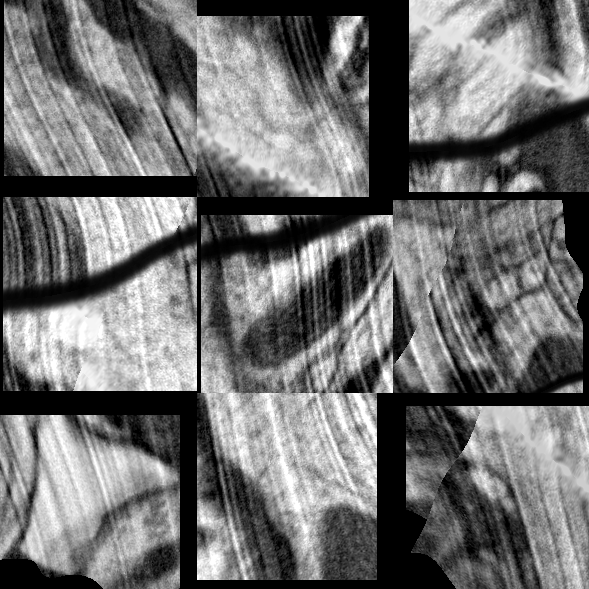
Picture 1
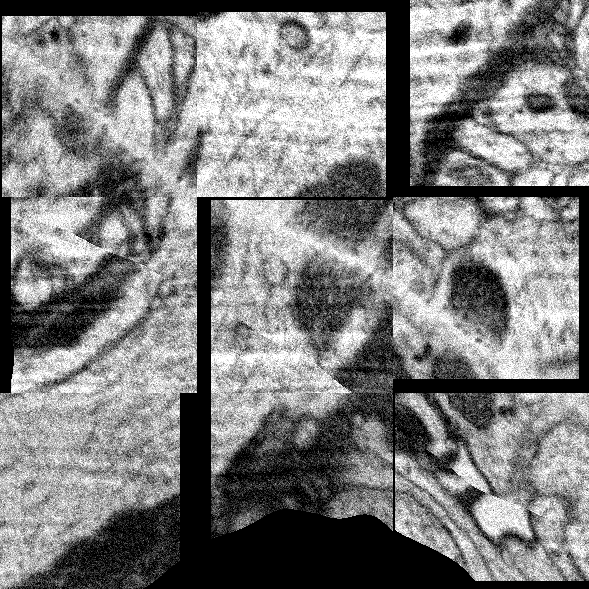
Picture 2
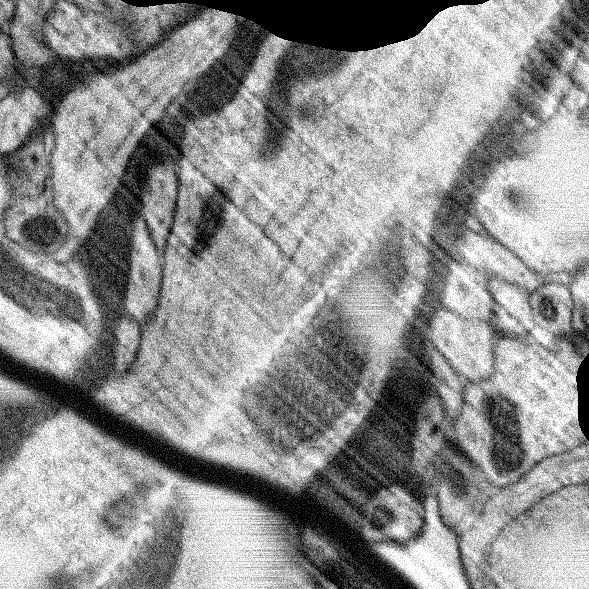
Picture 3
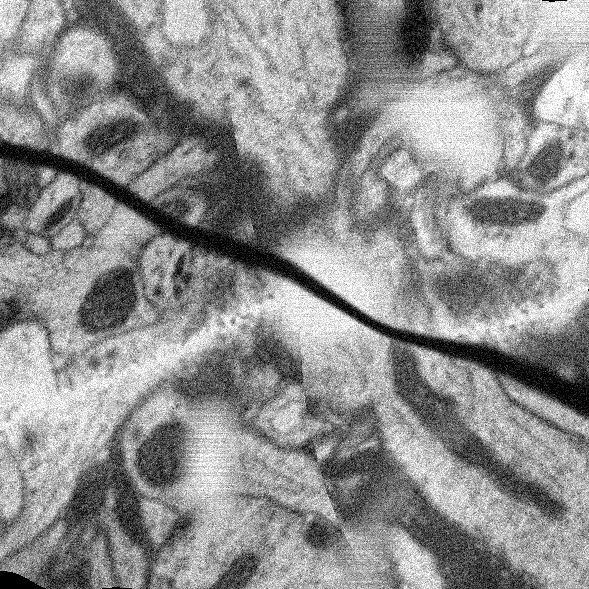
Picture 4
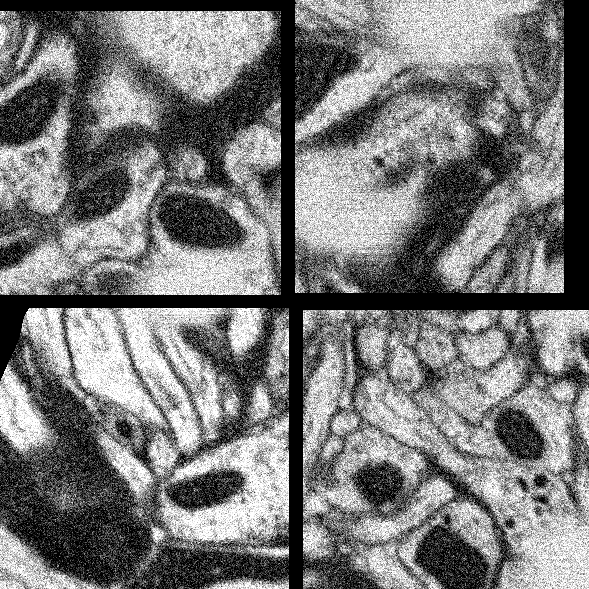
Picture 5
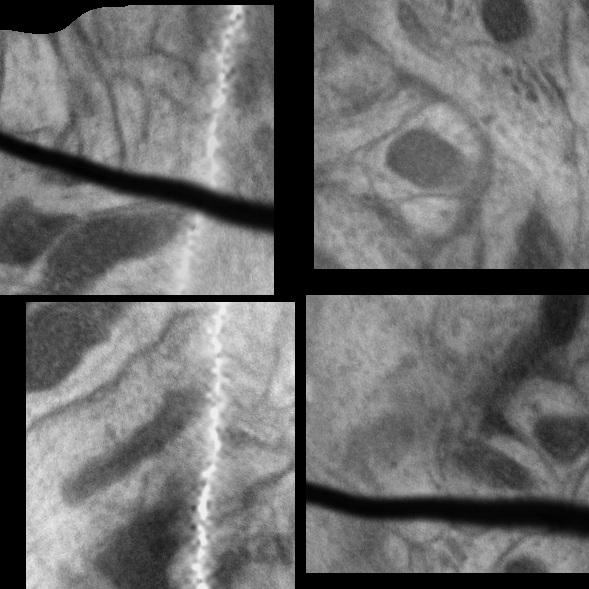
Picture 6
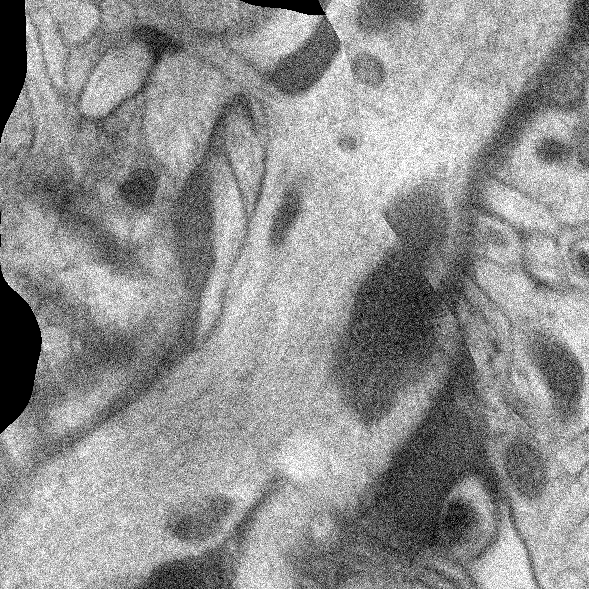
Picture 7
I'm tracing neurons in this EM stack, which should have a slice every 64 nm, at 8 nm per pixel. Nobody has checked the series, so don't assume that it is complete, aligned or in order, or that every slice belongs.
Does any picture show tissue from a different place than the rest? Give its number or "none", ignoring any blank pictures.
none

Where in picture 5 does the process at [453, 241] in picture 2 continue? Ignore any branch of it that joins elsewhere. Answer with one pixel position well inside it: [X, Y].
[486, 349]

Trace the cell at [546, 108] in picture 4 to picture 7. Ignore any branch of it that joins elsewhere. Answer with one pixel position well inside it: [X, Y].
[124, 71]

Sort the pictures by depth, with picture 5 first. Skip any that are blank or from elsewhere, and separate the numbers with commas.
5, 6, 4, 2, 7, 3, 1

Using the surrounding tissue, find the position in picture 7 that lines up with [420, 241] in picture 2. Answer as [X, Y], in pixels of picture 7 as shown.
[484, 299]

